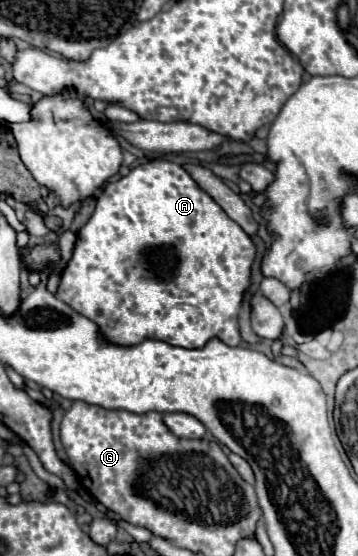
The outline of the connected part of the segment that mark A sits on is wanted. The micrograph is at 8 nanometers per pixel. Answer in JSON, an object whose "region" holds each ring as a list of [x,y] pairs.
{"region":[[[149,161],[149,163],[143,163],[135,169],[131,169],[131,173],[125,175],[123,179],[111,181],[101,191],[101,195],[97,197],[97,207],[95,207],[91,219],[77,233],[73,257],[69,259],[69,263],[61,275],[57,297],[61,301],[65,301],[67,305],[71,305],[77,313],[95,321],[99,325],[101,333],[111,343],[117,343],[117,345],[137,345],[145,339],[159,339],[159,341],[167,341],[169,345],[195,349],[195,347],[203,347],[211,337],[217,337],[227,345],[239,345],[241,343],[237,322],[239,305],[243,301],[245,289],[251,283],[253,259],[255,259],[255,245],[249,239],[249,235],[233,219],[227,217],[227,213],[213,201],[213,197],[207,191],[203,191],[181,165],[171,163],[171,161]]]}

